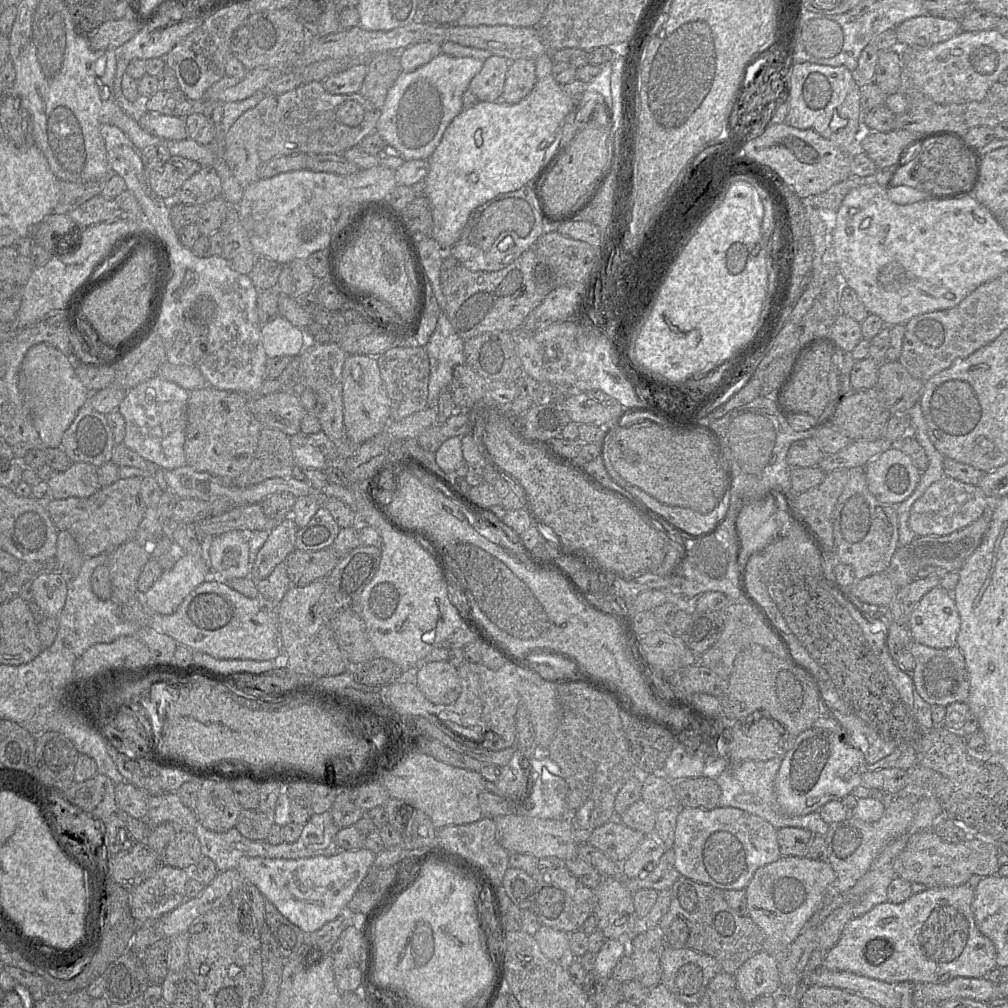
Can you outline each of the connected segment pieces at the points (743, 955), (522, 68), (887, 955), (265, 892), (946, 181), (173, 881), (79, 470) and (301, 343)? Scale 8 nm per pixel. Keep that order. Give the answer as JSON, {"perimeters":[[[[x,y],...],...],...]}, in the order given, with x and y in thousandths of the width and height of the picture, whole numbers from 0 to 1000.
{"perimeters":[[[[676,869],[668,878],[666,886],[664,904],[653,919],[657,928],[670,912],[678,912],[684,921],[680,939],[708,949],[717,964],[727,968],[741,951],[757,943],[759,927],[743,909],[733,908],[722,898],[718,883]]],[[[510,60],[506,62],[497,99],[505,103],[515,102],[528,90],[531,83],[531,60]]],[[[961,878],[920,882],[905,887],[899,894],[873,896],[862,905],[846,910],[837,920],[833,932],[819,944],[816,959],[825,963],[840,963],[880,975],[941,974],[948,969],[978,970],[988,958],[985,935],[969,921],[963,898],[966,881]]],[[[363,841],[335,844],[329,849],[284,852],[241,849],[234,862],[263,892],[304,928],[341,908],[345,896],[359,878],[373,848]]],[[[932,136],[920,140],[912,161],[906,168],[906,178],[915,182],[914,190],[927,195],[953,189],[963,183],[966,175],[966,158],[954,143],[945,136]]],[[[158,858],[140,877],[129,882],[129,903],[137,916],[157,914],[184,893],[187,863]]],[[[72,458],[64,467],[53,468],[47,477],[53,495],[88,494],[100,484],[96,465],[97,463],[89,459]]],[[[277,313],[260,322],[259,338],[265,354],[294,354],[305,341],[304,327]]]]}

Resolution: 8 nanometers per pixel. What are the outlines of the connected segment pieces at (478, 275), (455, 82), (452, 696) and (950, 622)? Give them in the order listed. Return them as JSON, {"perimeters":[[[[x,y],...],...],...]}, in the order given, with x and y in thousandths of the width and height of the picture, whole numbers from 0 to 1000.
{"perimeters":[[[[524,247],[506,263],[490,270],[466,269],[441,251],[437,281],[445,318],[451,329],[463,337],[482,329],[513,328],[526,310],[552,285],[552,276],[530,247]]],[[[437,53],[409,71],[400,71],[386,89],[373,130],[384,144],[397,151],[402,160],[425,158],[448,119],[459,110],[458,96],[480,61]]],[[[444,656],[426,657],[417,661],[413,679],[424,694],[431,698],[449,698],[457,688],[454,663]]],[[[934,582],[919,588],[906,605],[900,619],[907,637],[929,644],[949,640],[952,611],[944,591]]]]}

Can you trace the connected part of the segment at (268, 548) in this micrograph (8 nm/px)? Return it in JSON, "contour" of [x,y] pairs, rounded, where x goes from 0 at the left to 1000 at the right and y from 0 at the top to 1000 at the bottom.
{"contour":[[[285,512],[269,525],[250,562],[250,574],[254,577],[263,574],[276,560],[284,556],[293,545],[296,526],[297,523],[289,512]]]}

